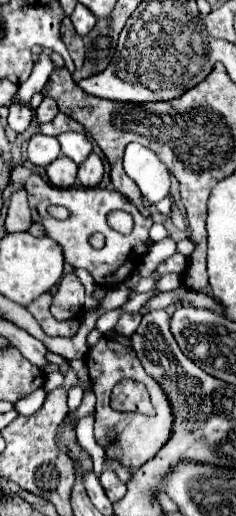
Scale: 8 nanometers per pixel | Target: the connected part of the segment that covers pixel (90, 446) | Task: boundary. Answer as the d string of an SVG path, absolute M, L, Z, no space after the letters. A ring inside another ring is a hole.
M95 412L90 416L82 418L76 427L76 436L81 446L91 455L93 459L93 470L98 478L105 468L104 449L96 442L94 436Z

